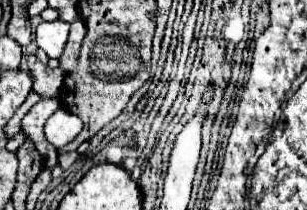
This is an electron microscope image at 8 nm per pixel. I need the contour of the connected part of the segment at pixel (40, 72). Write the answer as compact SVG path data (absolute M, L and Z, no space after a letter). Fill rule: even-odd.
M35 55L27 58L27 65L30 73L32 73L32 77L34 77L32 89L36 93L40 93L42 97L56 97L58 91L60 91L60 87L62 87L62 81L64 81L66 73L60 67L50 69L48 65L42 65ZM32 59L36 63L30 63Z

